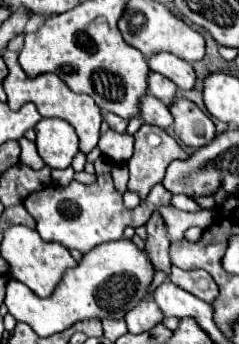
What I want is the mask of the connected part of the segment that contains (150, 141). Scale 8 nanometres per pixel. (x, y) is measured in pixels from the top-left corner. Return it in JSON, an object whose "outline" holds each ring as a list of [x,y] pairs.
{"outline":[[[142,124],[134,140],[134,154],[128,160],[128,190],[136,192],[144,202],[150,188],[162,182],[168,164],[176,158],[188,158],[188,154],[172,136],[152,124]]]}

